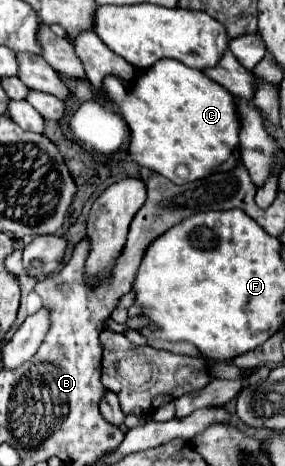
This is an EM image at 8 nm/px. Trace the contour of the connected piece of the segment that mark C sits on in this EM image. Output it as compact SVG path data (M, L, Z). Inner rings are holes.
M159 60L149 72L141 72L133 84L107 76L103 80L103 92L129 126L129 156L139 166L157 170L175 184L193 182L233 168L237 160L233 154L239 148L241 128L235 112L235 98L201 70L185 68L185 64L177 60ZM179 164L187 166L187 178L175 174Z

